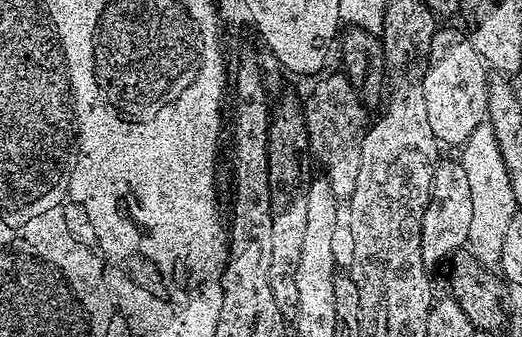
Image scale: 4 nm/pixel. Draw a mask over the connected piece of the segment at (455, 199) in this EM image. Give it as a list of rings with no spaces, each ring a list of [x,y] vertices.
[[[459,161],[438,162],[437,168],[433,170],[429,200],[421,226],[421,256],[426,268],[433,269],[436,263],[444,264],[450,255],[466,246],[470,222],[471,190],[463,165]]]

